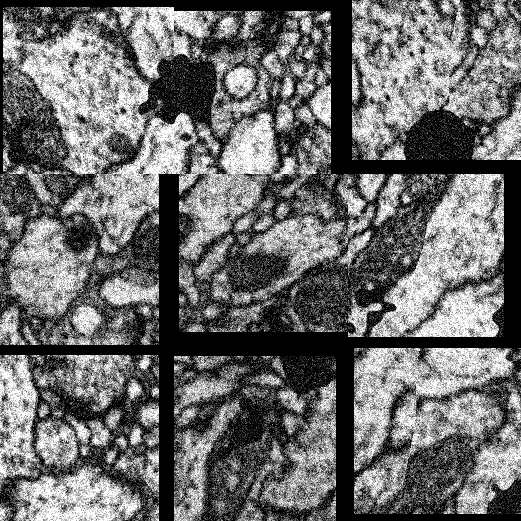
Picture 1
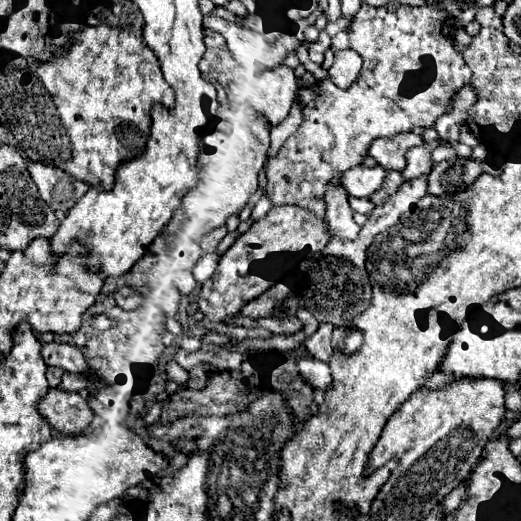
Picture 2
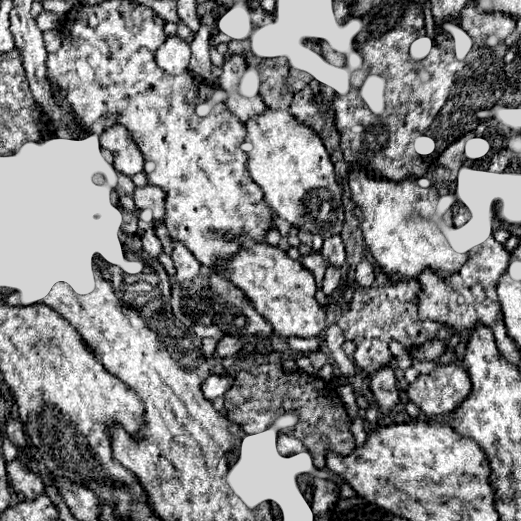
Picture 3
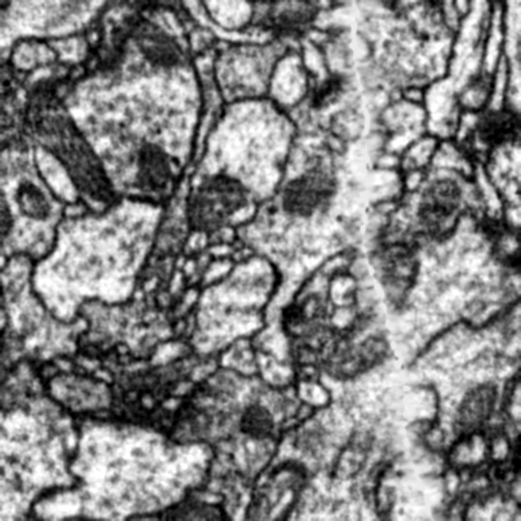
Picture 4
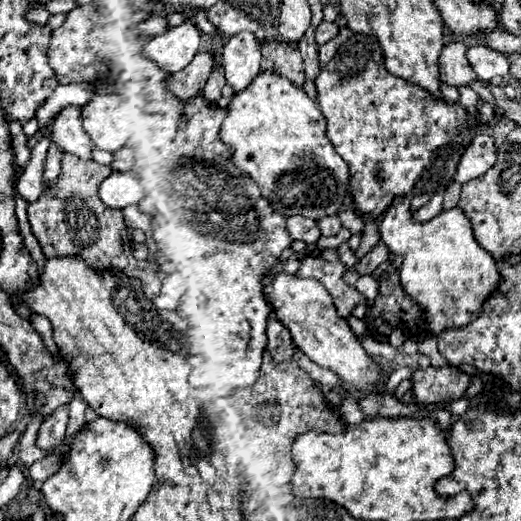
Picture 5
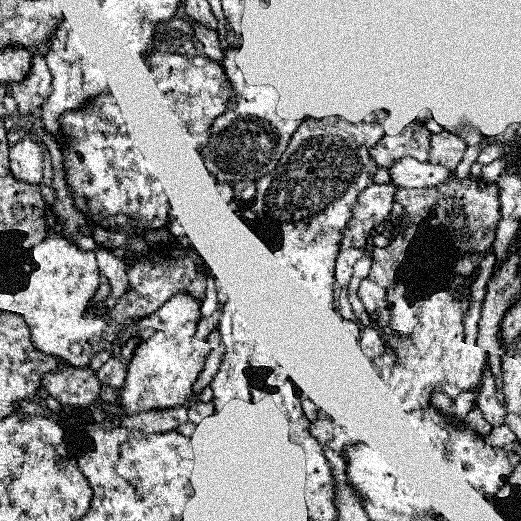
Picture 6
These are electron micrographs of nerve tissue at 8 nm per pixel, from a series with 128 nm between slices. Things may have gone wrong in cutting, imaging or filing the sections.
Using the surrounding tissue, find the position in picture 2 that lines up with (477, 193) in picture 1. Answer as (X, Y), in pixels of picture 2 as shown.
(519, 211)

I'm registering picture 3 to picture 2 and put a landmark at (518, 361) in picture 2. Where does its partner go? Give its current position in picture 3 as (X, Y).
(15, 349)

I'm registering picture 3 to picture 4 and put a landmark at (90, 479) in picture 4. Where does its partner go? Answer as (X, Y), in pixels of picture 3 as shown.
(435, 474)

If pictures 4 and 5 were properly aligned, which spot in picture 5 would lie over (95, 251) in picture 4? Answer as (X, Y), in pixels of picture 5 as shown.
(434, 242)

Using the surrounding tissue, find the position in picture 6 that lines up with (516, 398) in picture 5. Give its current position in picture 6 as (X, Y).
(1, 402)

